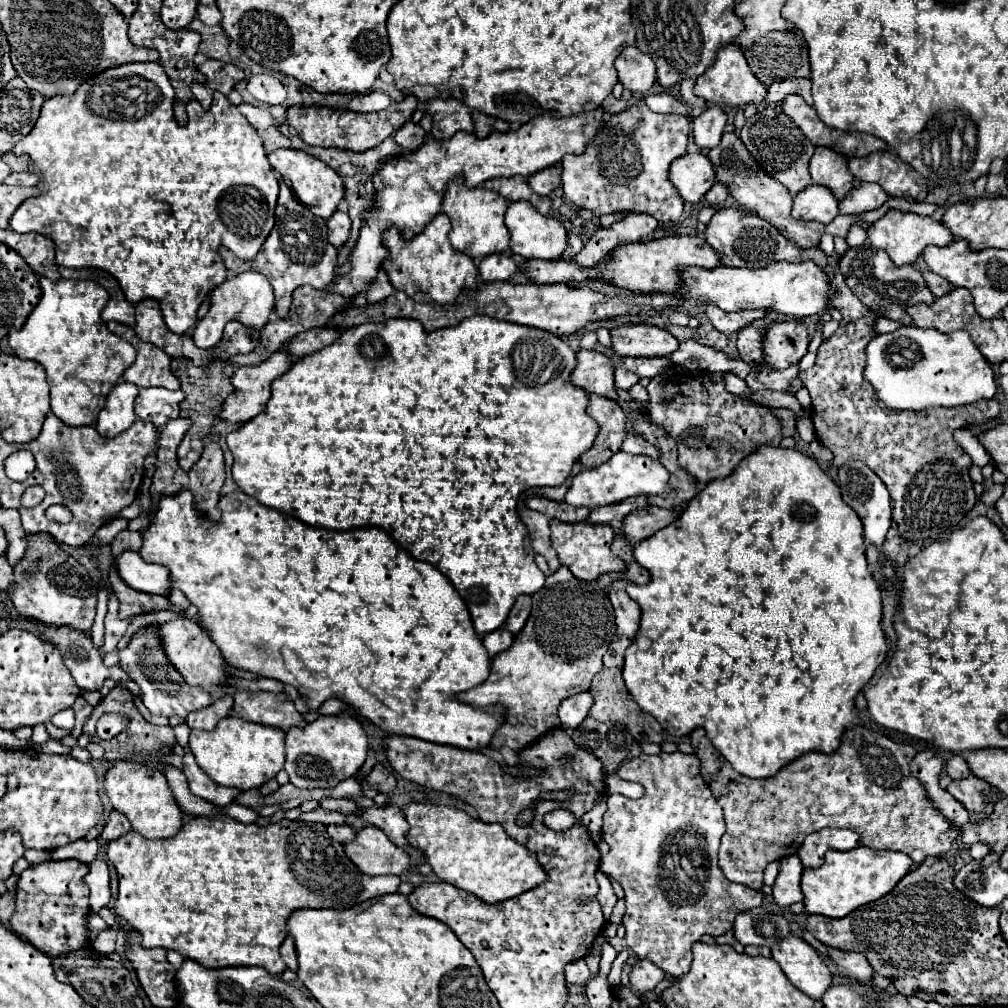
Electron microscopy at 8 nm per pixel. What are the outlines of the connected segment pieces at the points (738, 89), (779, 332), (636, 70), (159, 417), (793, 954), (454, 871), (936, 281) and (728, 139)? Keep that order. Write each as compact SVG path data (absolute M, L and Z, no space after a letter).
M730 43L728 47L722 47L722 51L716 55L716 63L696 81L694 95L702 97L708 103L720 105L720 107L738 107L740 109L746 105L760 105L766 97L766 87L752 75L740 45Z
M782 321L766 325L762 335L764 361L772 369L796 365L808 351L808 329L802 321Z
M628 47L616 57L616 71L624 89L638 95L650 91L656 81L656 67L652 59L638 47Z
M164 387L140 389L140 393L136 397L136 415L142 421L150 421L160 429L170 419L178 417L182 399L184 399L182 389L178 389L178 391L170 391Z
M790 935L772 947L772 959L778 961L790 983L812 999L820 999L832 985L832 973L818 953L800 937Z
M410 803L402 807L402 811L410 823L410 831L406 833L408 841L426 855L434 873L446 883L452 883L486 903L506 901L548 879L538 857L516 843L500 823L472 819L466 811L448 805Z
M924 271L922 275L924 275L926 283L928 283L928 289L934 293L934 297L942 297L942 295L952 291L952 285L946 279L942 279L940 275L936 275L932 271Z
M724 133L722 135L722 143L720 147L714 147L708 151L708 159L714 165L716 171L716 179L718 183L722 183L730 197L744 209L760 215L762 219L766 219L770 225L774 225L784 237L788 237L792 243L796 243L802 249L812 249L820 245L820 237L830 233L834 237L846 237L846 231L850 229L850 225L854 225L858 219L852 215L838 215L832 223L824 225L824 223L806 223L806 221L796 221L790 211L792 211L792 197L790 191L780 183L774 181L772 175L768 175L766 171L762 171L762 167L752 159L752 155L748 153L748 149L744 147L742 139L736 133Z

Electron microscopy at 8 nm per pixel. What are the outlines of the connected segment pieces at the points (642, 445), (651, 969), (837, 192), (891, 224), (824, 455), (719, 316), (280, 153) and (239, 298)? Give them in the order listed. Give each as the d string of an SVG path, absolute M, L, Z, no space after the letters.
M628 431L626 433L626 439L622 443L622 451L626 451L626 453L642 453L642 455L648 455L648 457L658 459L656 447L650 447L648 441L644 441L642 435L638 435L634 431Z
M638 959L634 965L632 965L632 971L630 971L630 987L634 993L648 993L652 991L662 979L666 977L666 973L656 967L652 961L648 959Z
M818 147L812 161L810 161L810 175L816 185L824 185L832 191L832 195L842 201L852 189L860 185L846 167L846 157L828 149Z
M890 209L882 219L872 223L866 233L868 233L870 247L886 251L888 257L898 267L912 265L918 259L918 255L924 251L924 247L928 247L928 245L944 247L944 245L948 245L952 241L952 233L940 221L934 221L932 217L914 215L914 213L902 213L898 209Z
M812 441L812 443L810 443L810 451L812 451L812 455L814 455L818 461L830 461L830 459L832 459L832 453L830 453L822 443L818 443L818 441Z
M706 305L706 317L712 321L712 325L722 331L722 333L734 333L752 321L760 319L766 311L760 309L746 309L746 311L736 311L736 313L726 313L716 305Z
M276 149L268 153L268 161L272 169L278 171L280 177L288 183L288 187L292 187L300 203L304 203L314 215L328 219L336 211L338 203L344 197L344 183L340 175L336 175L336 171L332 171L332 167L328 167L324 161L308 155L306 151L298 151L298 149Z
M240 273L232 279L226 279L222 285L214 287L214 291L210 293L210 309L204 315L204 319L198 321L192 339L200 349L212 349L222 339L224 325L230 319L236 319L248 327L264 327L272 309L274 309L274 291L268 279L264 279L264 275L258 273Z

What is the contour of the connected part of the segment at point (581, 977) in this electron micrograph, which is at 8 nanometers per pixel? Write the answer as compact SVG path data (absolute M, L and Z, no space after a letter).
M584 959L570 963L564 973L566 973L566 981L572 985L586 985L590 979L590 971L588 971Z

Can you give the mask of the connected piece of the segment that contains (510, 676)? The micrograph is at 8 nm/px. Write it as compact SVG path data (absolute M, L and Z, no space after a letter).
M560 567L556 573L552 573L546 579L544 587L532 595L532 615L526 621L524 629L514 635L514 643L504 653L492 657L490 677L484 683L476 685L474 689L458 693L458 701L480 709L496 707L496 705L506 709L504 723L500 723L500 727L494 731L490 745L492 749L500 749L506 745L518 751L528 743L536 741L540 735L544 735L544 731L550 731L552 727L560 725L556 711L562 699L588 691L592 677L602 669L602 657L608 651L608 645L612 643L614 635L616 635L616 625L614 625L608 593L600 589L596 581L576 579L568 571L568 567Z

